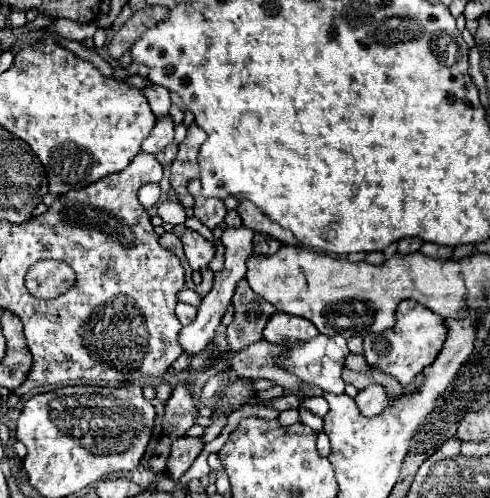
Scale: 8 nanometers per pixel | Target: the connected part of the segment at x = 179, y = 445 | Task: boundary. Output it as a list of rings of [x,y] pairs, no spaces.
[[[178,438],[172,444],[168,464],[166,464],[166,474],[172,480],[178,480],[194,462],[194,458],[202,452],[202,442],[200,438]]]

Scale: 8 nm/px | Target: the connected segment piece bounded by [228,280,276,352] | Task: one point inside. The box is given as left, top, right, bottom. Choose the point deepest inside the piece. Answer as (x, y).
(252, 313)

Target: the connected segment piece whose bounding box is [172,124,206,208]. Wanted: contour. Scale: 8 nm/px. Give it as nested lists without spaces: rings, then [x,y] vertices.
[[[190,124],[184,142],[180,142],[178,154],[172,160],[172,188],[180,196],[180,204],[186,208],[194,204],[194,198],[188,194],[186,184],[188,180],[198,178],[198,152],[204,140],[206,132],[198,128],[198,124]]]

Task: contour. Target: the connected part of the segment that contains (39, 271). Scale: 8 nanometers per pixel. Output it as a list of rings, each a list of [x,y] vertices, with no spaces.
[[[54,260],[36,262],[36,268],[30,268],[26,274],[26,288],[34,292],[40,300],[58,298],[62,292],[68,292],[74,286],[74,270],[68,264]]]

